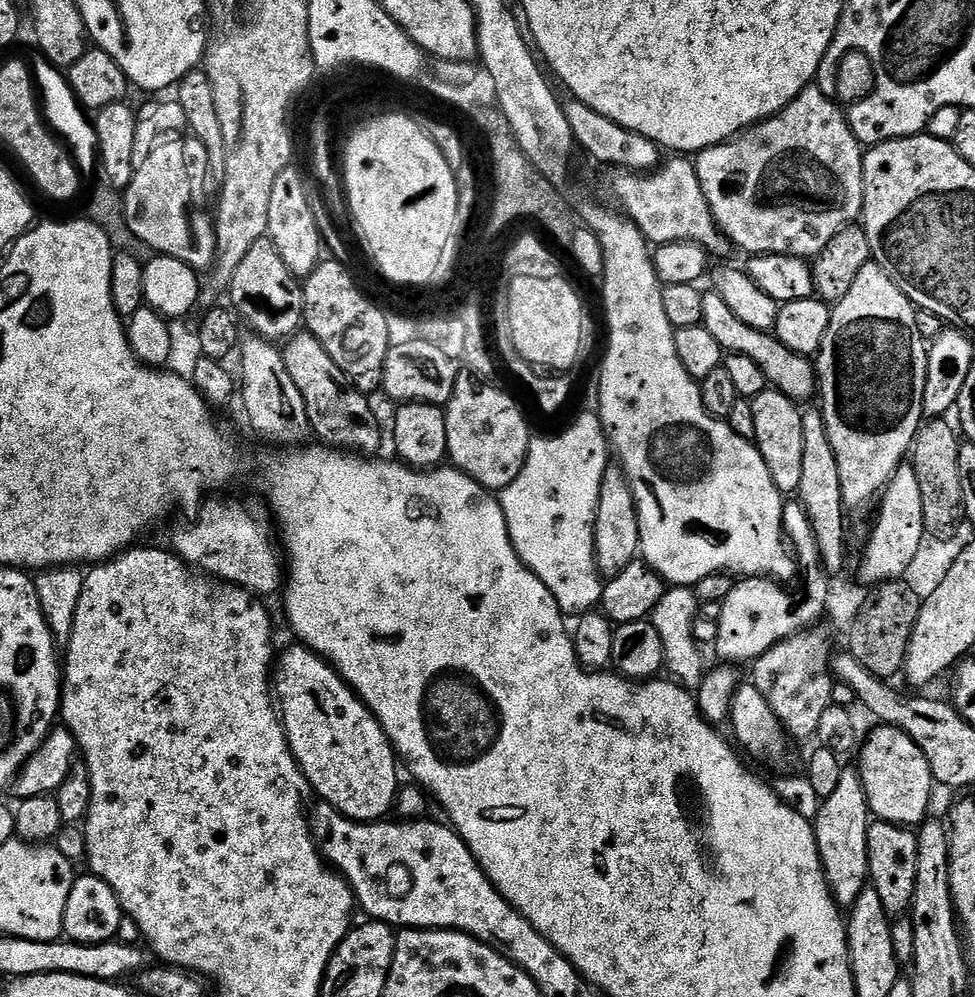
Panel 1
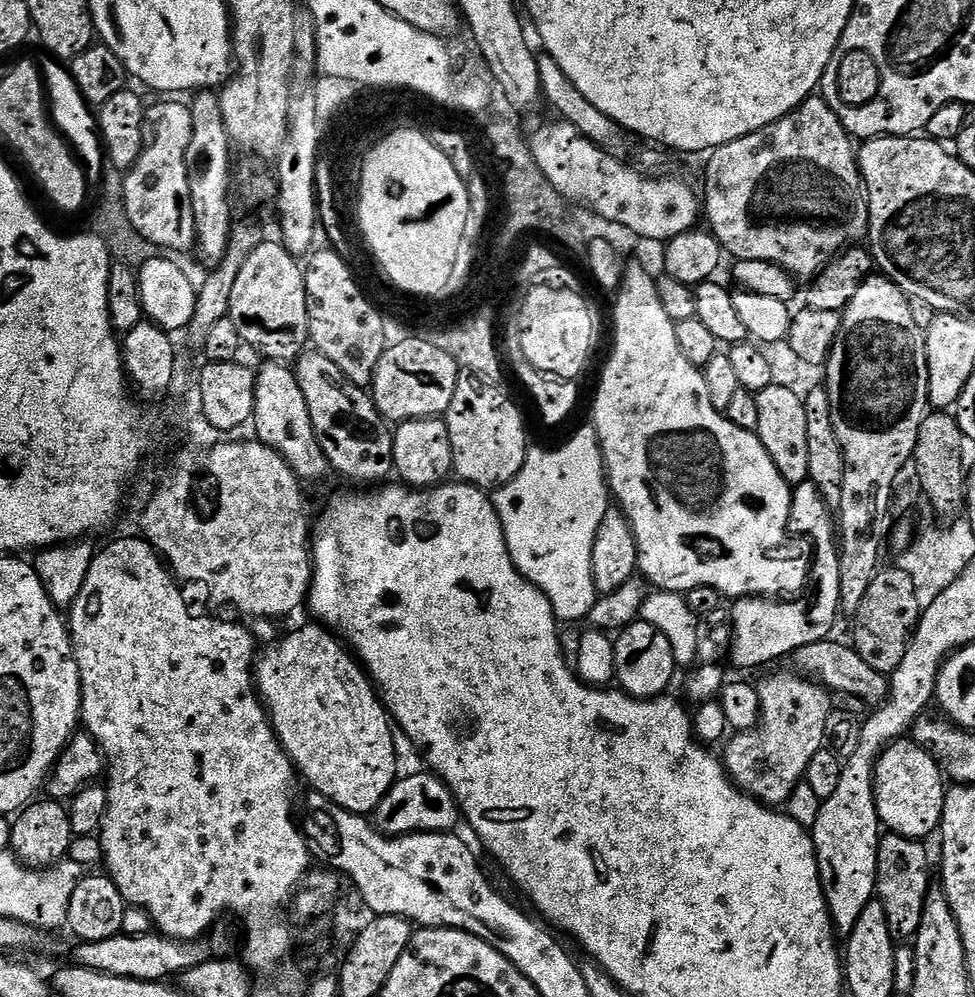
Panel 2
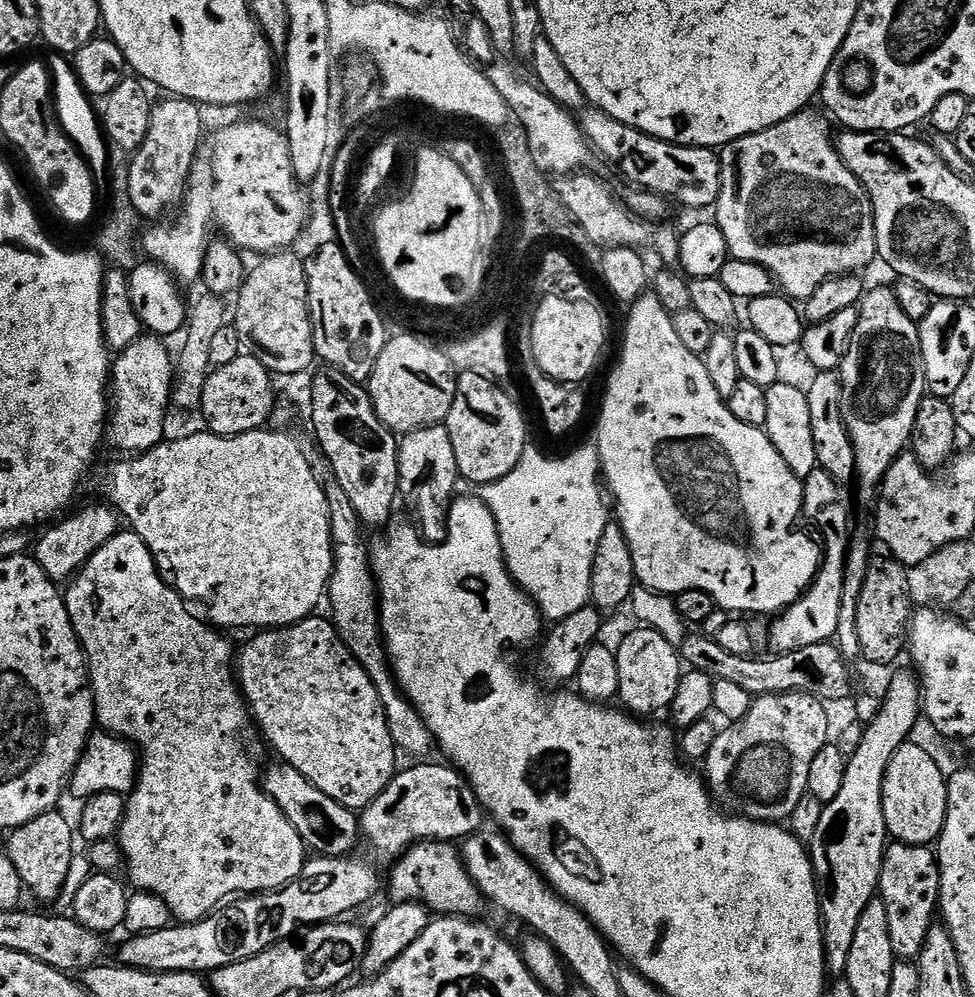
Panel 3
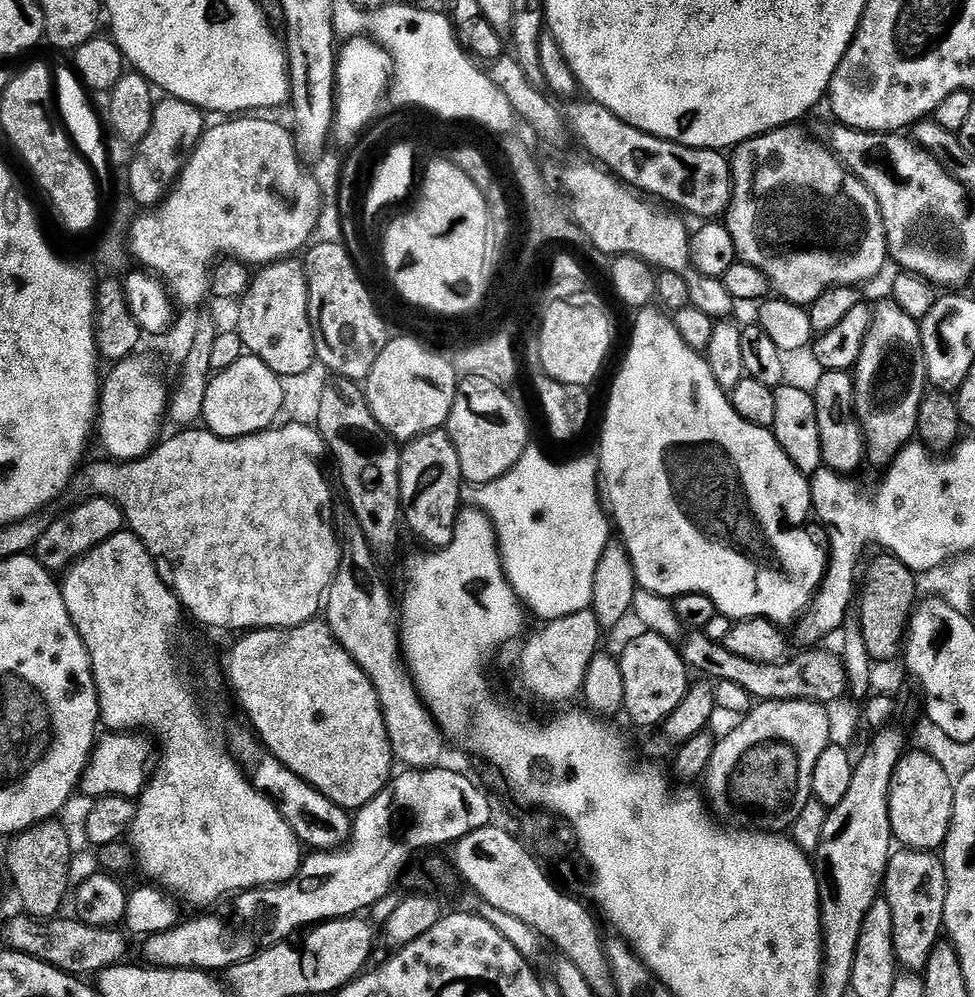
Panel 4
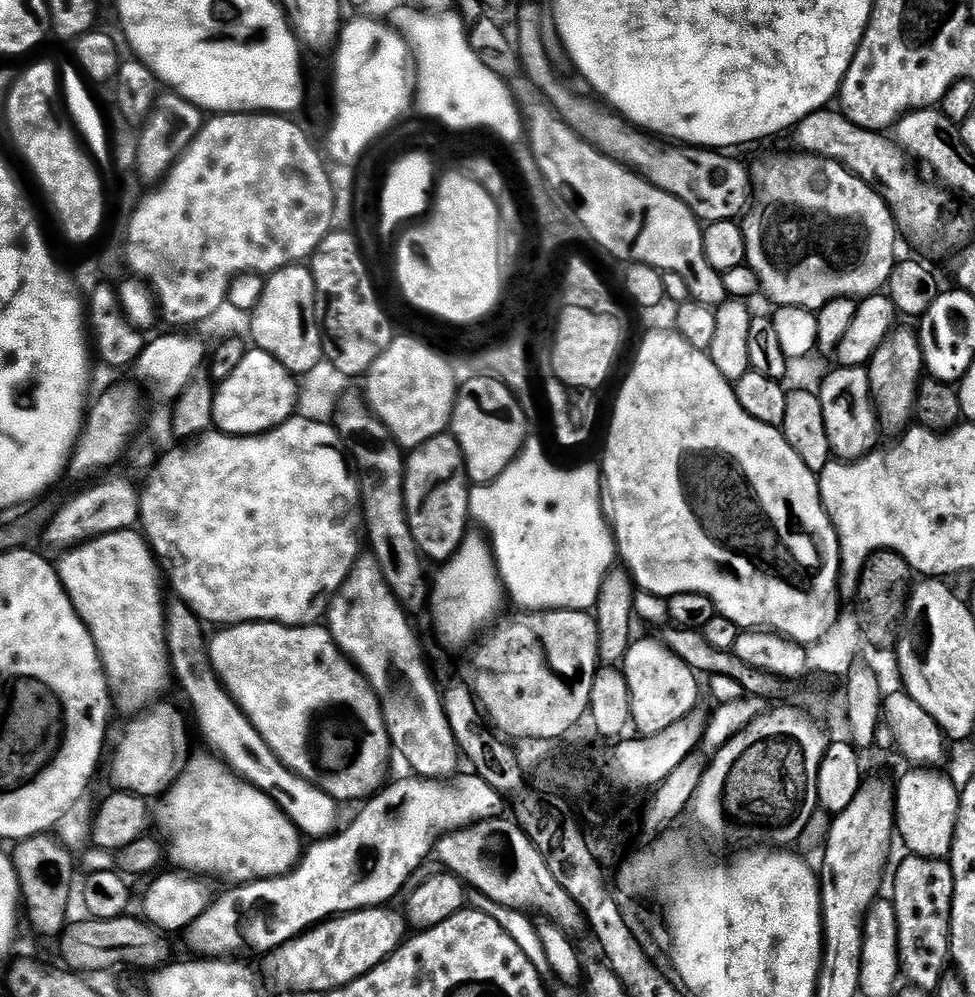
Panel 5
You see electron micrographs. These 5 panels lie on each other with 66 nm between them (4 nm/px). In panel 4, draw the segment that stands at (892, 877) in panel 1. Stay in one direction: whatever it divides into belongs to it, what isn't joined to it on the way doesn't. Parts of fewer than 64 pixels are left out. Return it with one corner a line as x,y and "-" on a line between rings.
901,847
889,856
882,898
890,906
892,941
896,962
901,969
920,974
928,967
932,952
941,943
942,933
945,931
947,893
944,862
936,852
920,852
917,848

